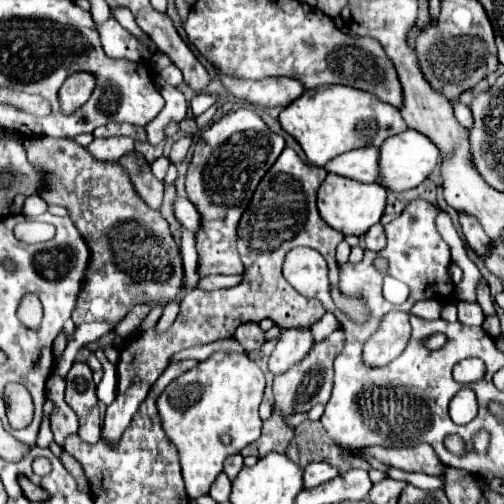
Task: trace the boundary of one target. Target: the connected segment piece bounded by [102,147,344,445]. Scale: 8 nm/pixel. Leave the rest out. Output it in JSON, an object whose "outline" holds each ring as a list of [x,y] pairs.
{"outline":[[[286,147],[278,161],[258,183],[254,197],[238,223],[238,253],[244,263],[242,281],[236,287],[216,291],[202,291],[198,287],[188,291],[188,295],[180,303],[180,313],[176,321],[166,333],[156,335],[152,327],[146,333],[130,337],[122,345],[118,359],[118,393],[106,409],[102,427],[102,439],[106,443],[116,445],[120,441],[140,403],[146,399],[150,387],[166,369],[170,357],[180,349],[232,337],[236,327],[246,321],[258,323],[268,317],[282,327],[312,327],[326,313],[320,301],[302,297],[282,277],[282,261],[286,253],[298,245],[306,245],[320,251],[322,257],[328,261],[330,293],[338,293],[338,263],[334,259],[334,251],[344,235],[330,229],[318,215],[316,191],[324,177],[326,171],[322,167],[306,165],[294,149]]]}

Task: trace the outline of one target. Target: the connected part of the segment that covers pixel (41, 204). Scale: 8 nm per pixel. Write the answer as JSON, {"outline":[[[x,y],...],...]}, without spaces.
{"outline":[[[37,194],[25,199],[22,213],[28,216],[37,216],[45,213],[48,209],[47,203]]]}

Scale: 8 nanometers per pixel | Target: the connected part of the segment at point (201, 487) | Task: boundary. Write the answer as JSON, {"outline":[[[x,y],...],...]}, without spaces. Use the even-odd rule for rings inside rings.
{"outline":[[[220,351],[220,353],[210,355],[198,367],[186,371],[178,379],[174,379],[164,389],[164,393],[156,399],[162,429],[168,437],[168,441],[178,451],[182,477],[184,477],[186,493],[188,493],[190,499],[198,499],[198,497],[208,493],[216,475],[222,471],[222,463],[224,463],[226,455],[238,453],[248,443],[252,443],[260,437],[262,421],[260,421],[260,415],[258,415],[258,405],[262,401],[262,395],[264,395],[264,373],[260,371],[260,367],[254,361],[250,361],[250,357],[246,353],[234,353],[234,351],[224,353],[224,351]],[[222,435],[230,435],[232,443],[224,445],[220,441]]]}

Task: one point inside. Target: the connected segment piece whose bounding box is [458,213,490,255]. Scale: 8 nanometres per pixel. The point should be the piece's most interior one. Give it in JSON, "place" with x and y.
{"place":[471,229]}

